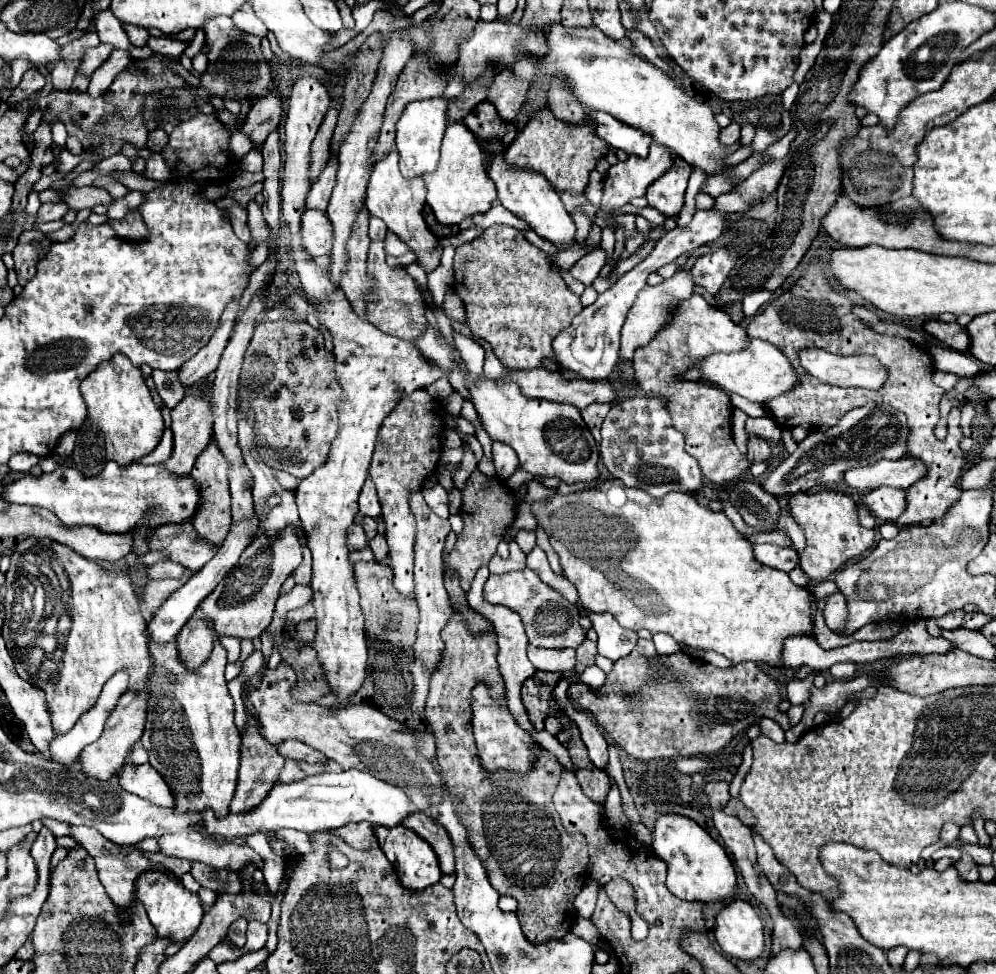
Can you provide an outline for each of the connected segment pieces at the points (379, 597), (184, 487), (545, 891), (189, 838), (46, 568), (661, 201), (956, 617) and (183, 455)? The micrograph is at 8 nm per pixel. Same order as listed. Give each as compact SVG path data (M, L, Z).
M357 561L355 563L355 579L357 589L361 593L361 607L365 613L365 631L371 639L391 641L399 647L409 649L415 643L415 631L419 623L419 609L415 607L415 599L403 599L393 587L393 575L387 565L377 561Z
M109 461L105 465L105 471L95 475L95 477L87 477L83 475L77 467L57 467L53 473L43 473L39 477L27 473L17 481L11 481L3 487L1 497L5 501L11 503L19 503L19 505L37 505L37 507L45 507L51 513L55 513L67 527L75 527L75 525L89 525L95 527L103 533L129 533L131 527L135 527L139 523L139 519L145 515L147 507L155 507L157 511L153 513L153 523L183 523L183 519L191 519L195 515L195 509L199 505L199 491L195 481L191 481L191 477L187 479L175 479L175 475L167 475L167 471L163 471L163 467L159 465L141 465L141 463L131 463L131 465L117 465L115 461Z
M451 605L451 617L445 629L441 631L441 639L445 643L445 649L441 653L439 667L435 667L431 675L431 691L427 697L425 717L433 729L437 743L437 759L439 765L443 767L447 785L451 787L451 795L455 795L459 817L463 819L463 825L469 831L471 845L475 847L479 859L483 859L491 885L499 891L499 895L511 895L519 901L517 917L527 941L531 941L533 945L541 945L549 939L559 939L573 925L573 917L577 917L573 901L585 885L587 865L589 865L589 851L585 837L581 833L569 835L563 829L559 815L555 815L551 803L551 795L561 779L563 767L555 755L551 755L549 751L541 751L537 767L527 775L491 775L483 771L471 733L471 687L479 679L487 679L489 683L495 683L495 687L499 687L497 637L493 629L479 631L477 635L473 635L469 631L465 615L455 605Z
M181 831L181 833L169 833L169 835L165 833L157 837L157 841L161 845L161 853L167 857L199 861L215 869L227 867L231 871L239 871L243 863L255 863L257 867L263 865L261 857L257 857L257 853L247 845L237 845L237 843L215 845L193 831Z
M25 537L17 543L11 555L11 567L5 573L5 617L31 615L35 583L41 577L63 577L63 597L69 597L71 629L67 633L67 649L55 671L29 671L23 667L25 679L45 693L55 733L69 731L83 711L89 711L99 697L107 679L127 667L131 671L131 689L143 689L147 671L151 669L151 653L147 649L147 621L139 613L139 603L127 575L127 567L105 569L71 547L53 539Z
M675 155L675 167L647 189L645 197L649 207L661 211L665 217L677 217L683 207L683 195L689 175L691 167L687 167L687 163L683 163L683 159Z
M955 611L951 615L945 615L943 619L939 619L939 625L943 629L961 629L963 627L963 611Z
M205 379L187 387L185 397L177 403L177 407L171 409L171 431L173 431L173 451L169 459L163 461L161 465L171 473L189 475L195 459L199 457L203 447L207 447L213 435L213 405L211 405L211 395L207 393Z

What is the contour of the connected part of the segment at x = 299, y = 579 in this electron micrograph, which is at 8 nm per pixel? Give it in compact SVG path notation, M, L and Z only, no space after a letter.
M303 545L303 563L291 573L291 577L295 579L297 585L309 585L309 577L311 577L311 553L309 553L307 545Z

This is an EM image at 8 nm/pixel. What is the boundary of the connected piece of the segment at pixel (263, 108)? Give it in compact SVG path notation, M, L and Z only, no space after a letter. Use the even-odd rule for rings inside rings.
M271 91L267 99L259 99L259 103L255 103L249 109L245 121L241 123L241 133L245 133L257 147L263 145L269 133L277 129L279 121L281 121L281 97L277 95L277 91Z

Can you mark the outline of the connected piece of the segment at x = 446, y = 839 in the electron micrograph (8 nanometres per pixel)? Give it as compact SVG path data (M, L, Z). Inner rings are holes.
M415 811L415 815L409 815L403 825L411 831L415 831L419 837L423 837L433 851L437 853L439 859L439 867L445 875L453 875L455 873L455 851L453 851L453 843L451 837L447 835L445 827L439 827L439 823L435 823L435 819L427 817L421 811Z

